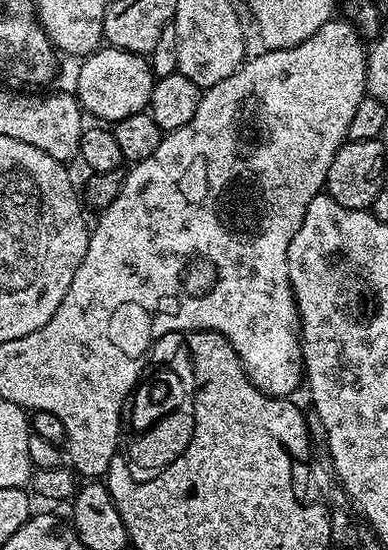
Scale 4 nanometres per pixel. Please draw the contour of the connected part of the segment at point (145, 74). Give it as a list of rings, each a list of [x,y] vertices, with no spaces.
[[[102,47],[82,61],[85,62],[77,73],[75,96],[86,114],[94,113],[101,123],[116,123],[127,119],[127,115],[146,112],[155,78],[142,54]]]

